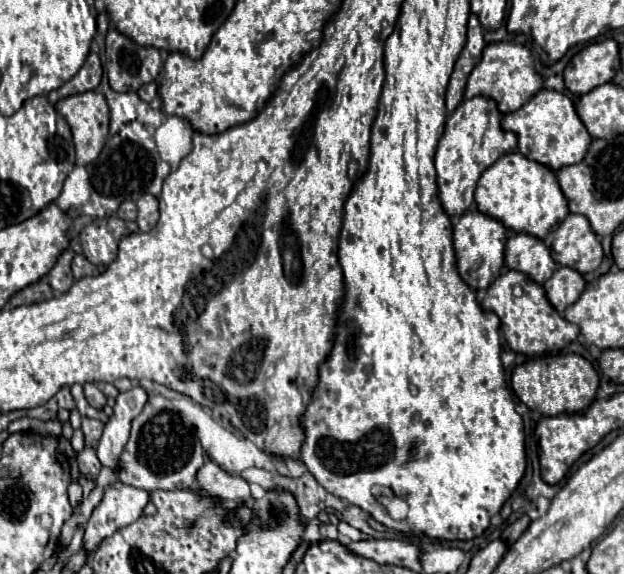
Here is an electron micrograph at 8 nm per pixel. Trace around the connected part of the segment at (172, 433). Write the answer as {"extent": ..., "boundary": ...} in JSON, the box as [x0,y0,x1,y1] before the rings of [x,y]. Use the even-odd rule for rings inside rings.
{"extent":[118,395,204,491],"boundary":[[[150,395],[142,413],[134,419],[130,439],[120,455],[118,479],[126,485],[156,491],[156,489],[190,489],[196,481],[196,471],[204,463],[204,449],[190,423],[184,423],[172,401],[162,395]]]}

